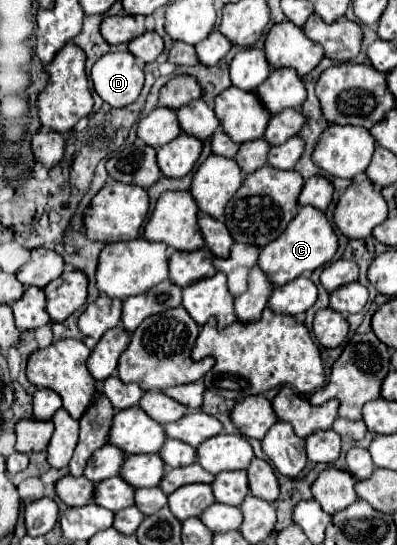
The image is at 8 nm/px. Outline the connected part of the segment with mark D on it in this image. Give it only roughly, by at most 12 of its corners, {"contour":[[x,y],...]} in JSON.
{"contour":[[108,53],[92,71],[110,107],[134,103],[144,71],[132,53]]}

